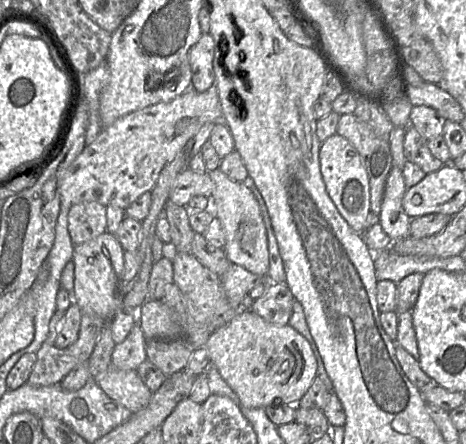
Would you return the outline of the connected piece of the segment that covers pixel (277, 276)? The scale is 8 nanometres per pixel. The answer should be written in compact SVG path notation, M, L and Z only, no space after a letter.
M247 177L244 183L249 189L251 189L256 201L259 204L263 221L265 224L265 228L266 228L267 244L268 244L268 251L269 251L269 269L266 276L264 277L267 277L267 280L273 283L282 283L282 282L286 283L286 274L284 270L283 261L279 253L277 240L273 232L271 220L270 220L265 202L260 192L252 183L249 177Z

